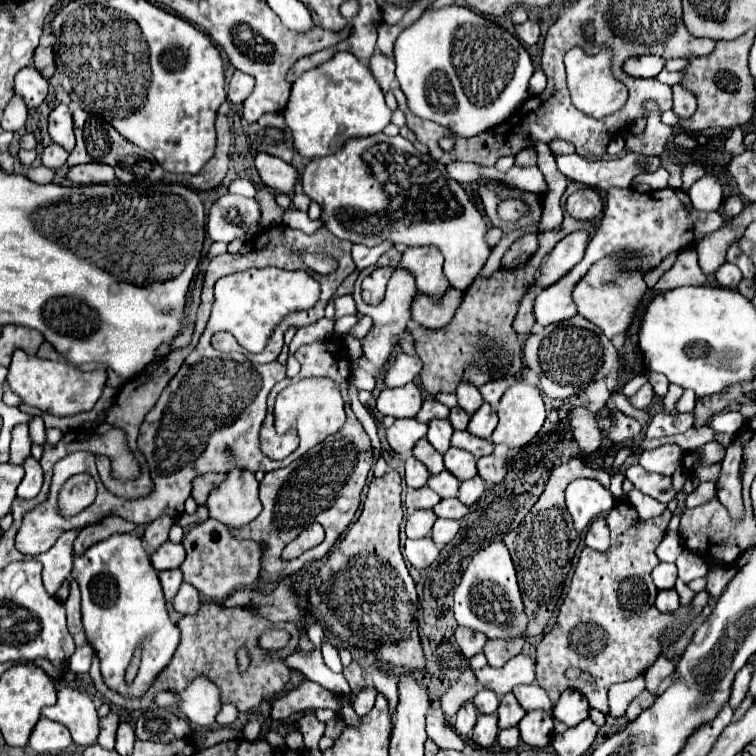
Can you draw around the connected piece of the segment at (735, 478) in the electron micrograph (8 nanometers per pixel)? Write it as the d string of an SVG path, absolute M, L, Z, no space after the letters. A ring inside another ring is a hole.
M734 436L732 444L726 450L726 458L722 462L722 474L716 482L718 500L722 502L722 506L726 506L728 514L734 520L740 520L744 516L740 462L742 462L742 442L738 436Z

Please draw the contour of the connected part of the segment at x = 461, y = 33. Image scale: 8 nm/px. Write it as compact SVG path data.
M454 4L438 10L426 10L414 24L400 32L394 50L398 82L408 98L410 110L420 118L448 126L448 130L464 138L478 136L498 126L498 122L504 122L528 98L528 80L534 72L534 66L524 46L508 30L466 6Z

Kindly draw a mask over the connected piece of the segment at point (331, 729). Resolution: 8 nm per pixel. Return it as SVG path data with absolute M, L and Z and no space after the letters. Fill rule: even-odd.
M336 716L336 718L332 718L328 724L326 724L326 732L324 732L324 736L328 736L328 738L338 738L340 734L342 734L342 730L344 730L346 726L344 726L344 720L340 718L340 716Z

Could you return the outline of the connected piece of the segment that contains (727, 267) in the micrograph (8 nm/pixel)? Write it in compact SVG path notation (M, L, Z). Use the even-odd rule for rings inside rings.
M726 262L726 264L722 264L722 266L718 268L716 280L718 280L718 284L724 286L724 288L736 288L738 282L742 280L742 272L738 270L738 266Z

